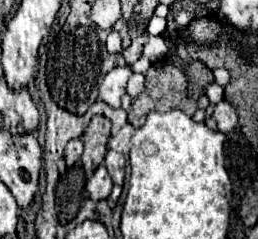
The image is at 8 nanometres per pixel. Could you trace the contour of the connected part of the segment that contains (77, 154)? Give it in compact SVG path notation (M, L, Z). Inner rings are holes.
M75 138L67 144L65 148L65 160L67 160L67 166L73 166L79 158L81 158L81 152L83 152L83 142L81 138Z

